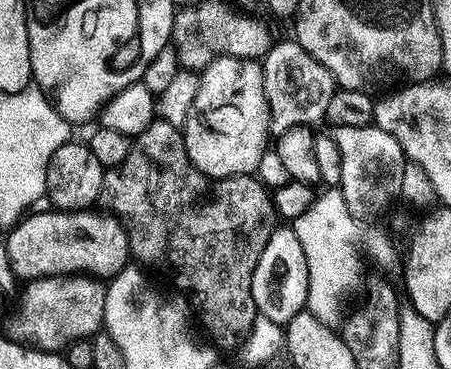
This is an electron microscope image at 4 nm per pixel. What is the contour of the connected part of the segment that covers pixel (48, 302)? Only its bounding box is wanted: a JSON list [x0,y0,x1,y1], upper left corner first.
[22,275,106,351]

